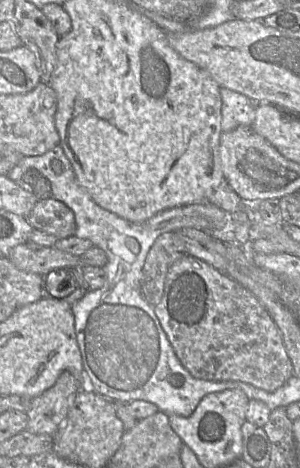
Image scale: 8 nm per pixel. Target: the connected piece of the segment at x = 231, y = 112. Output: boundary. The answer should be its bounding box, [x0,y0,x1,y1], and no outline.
[220,87,256,132]

